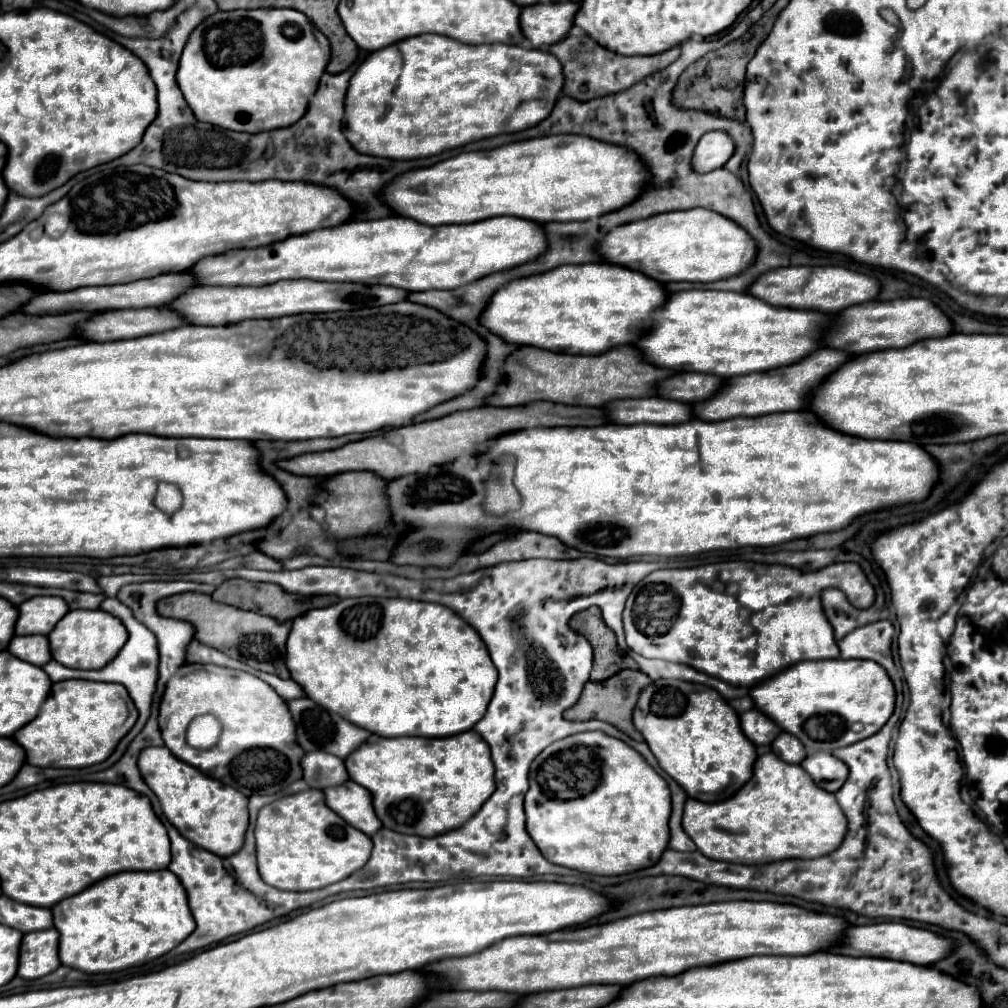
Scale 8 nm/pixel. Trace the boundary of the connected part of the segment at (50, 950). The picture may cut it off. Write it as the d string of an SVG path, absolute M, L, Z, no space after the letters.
M55 928L25 934L19 946L17 976L25 980L35 980L53 972L61 964L57 948L59 932Z

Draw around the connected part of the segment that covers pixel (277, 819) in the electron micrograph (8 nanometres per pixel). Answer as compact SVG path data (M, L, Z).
M321 790L283 796L259 810L255 824L257 868L263 882L279 890L317 890L359 870L371 856L373 842L327 808Z

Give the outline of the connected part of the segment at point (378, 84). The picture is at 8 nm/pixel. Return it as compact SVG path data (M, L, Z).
M421 34L371 52L357 68L345 96L343 134L357 152L389 160L435 156L497 134L511 134L537 126L551 114L563 92L563 66L543 50L511 44L461 44L459 40Z

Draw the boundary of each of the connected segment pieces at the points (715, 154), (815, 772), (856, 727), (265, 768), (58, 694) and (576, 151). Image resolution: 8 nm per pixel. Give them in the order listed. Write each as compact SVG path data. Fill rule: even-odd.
M707 132L695 146L691 166L693 170L699 170L699 174L717 170L731 158L733 150L733 140L725 132Z
M817 752L807 756L801 766L809 772L815 784L827 792L837 792L849 774L849 768L839 758L827 752Z
M871 660L799 662L749 690L755 708L795 734L809 750L835 750L879 732L895 708L895 688L887 672Z
M183 664L179 670L175 670L175 674L171 676L171 680L167 682L167 688L163 692L163 698L159 704L159 728L163 734L165 746L171 750L173 756L199 768L207 776L213 776L227 786L233 786L235 790L239 790L245 796L277 794L283 788L287 788L291 782L301 778L299 762L305 752L295 740L295 724L287 710L287 704L269 684L265 684L263 680L259 680L253 674L215 666L215 664ZM199 714L213 714L225 726L219 744L207 752L195 750L185 742L187 726Z
M63 680L51 686L51 694L43 702L37 718L13 734L13 740L23 746L27 754L27 764L39 768L87 768L99 764L111 756L119 740L131 730L137 720L137 710L131 706L131 698L125 686L107 682L87 682L87 680Z
M543 136L523 142L505 144L493 150L481 152L461 152L447 160L441 160L427 168L415 168L405 174L399 174L385 188L379 190L379 200L397 216L411 218L427 226L441 224L467 224L487 220L491 216L515 216L525 218L537 224L547 222L571 222L571 220L589 220L599 214L619 210L633 202L643 186L647 184L647 170L643 162L623 146L605 144L587 136Z

